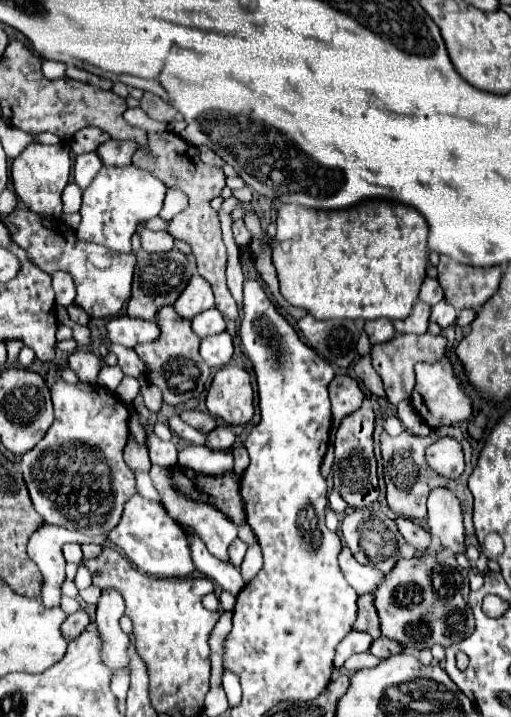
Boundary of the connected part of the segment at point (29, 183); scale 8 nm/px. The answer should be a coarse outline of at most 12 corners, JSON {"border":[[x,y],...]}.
{"border":[[30,144],[12,162],[18,198],[38,216],[62,214],[70,146]]}

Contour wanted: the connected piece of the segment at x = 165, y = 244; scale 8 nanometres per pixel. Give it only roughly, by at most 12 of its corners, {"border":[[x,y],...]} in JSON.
{"border":[[138,224],[142,250],[168,252],[174,238],[168,232],[152,232]]}

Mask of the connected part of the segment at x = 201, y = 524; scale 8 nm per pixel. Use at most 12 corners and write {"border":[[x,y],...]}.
{"border":[[168,468],[150,476],[168,516],[194,528],[218,560],[230,562],[236,528],[212,506],[178,494]]}

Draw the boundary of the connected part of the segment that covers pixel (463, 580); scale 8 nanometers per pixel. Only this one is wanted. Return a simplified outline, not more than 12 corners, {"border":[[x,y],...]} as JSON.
{"border":[[454,556],[400,560],[374,590],[384,638],[450,646],[474,632]]}

